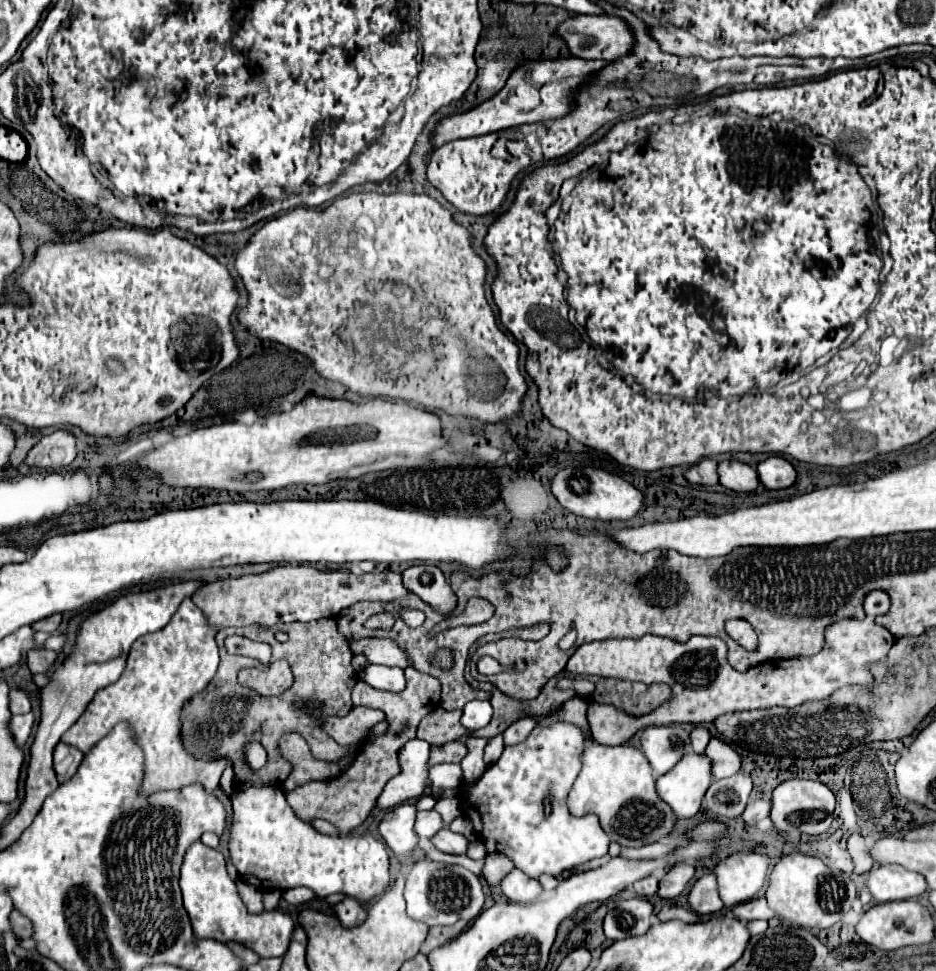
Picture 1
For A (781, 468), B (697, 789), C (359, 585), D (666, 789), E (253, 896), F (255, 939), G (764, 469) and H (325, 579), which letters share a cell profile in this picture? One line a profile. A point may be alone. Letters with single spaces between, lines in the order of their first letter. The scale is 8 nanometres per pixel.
A G
B D
C H
E
F

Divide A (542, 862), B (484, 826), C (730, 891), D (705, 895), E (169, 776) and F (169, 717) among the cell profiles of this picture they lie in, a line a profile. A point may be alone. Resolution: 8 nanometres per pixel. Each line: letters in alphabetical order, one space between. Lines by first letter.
A B
C
D
E F

